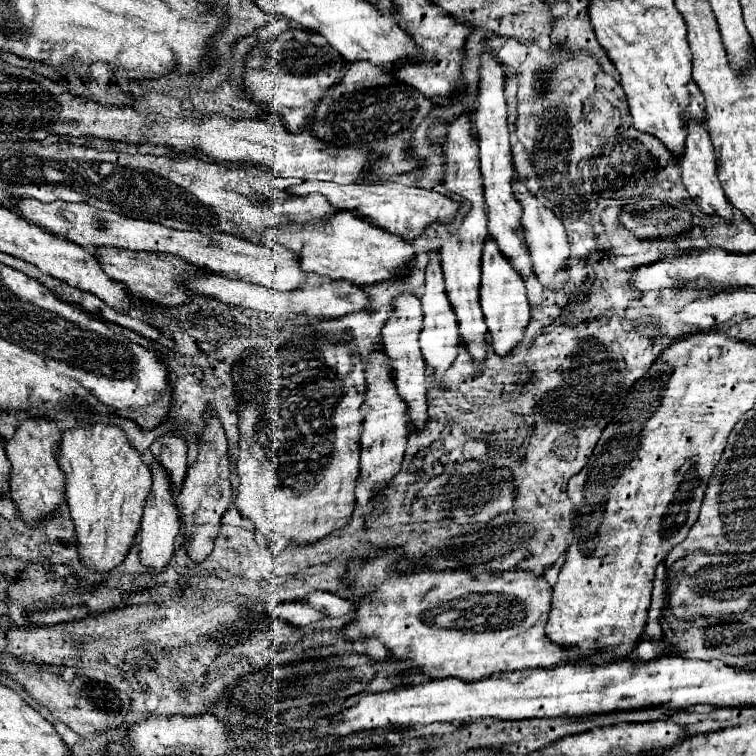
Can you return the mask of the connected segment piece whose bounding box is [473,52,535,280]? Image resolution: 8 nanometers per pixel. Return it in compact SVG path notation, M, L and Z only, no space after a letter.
M485 52L481 56L481 86L479 86L479 104L473 112L473 122L479 128L479 164L483 176L483 190L485 202L489 208L489 238L493 238L511 262L511 266L521 274L523 280L535 274L533 260L529 258L529 250L523 236L521 226L521 204L513 198L513 164L511 164L511 148L509 148L509 128L507 128L507 106L505 106L505 74L501 64L495 60L493 54Z

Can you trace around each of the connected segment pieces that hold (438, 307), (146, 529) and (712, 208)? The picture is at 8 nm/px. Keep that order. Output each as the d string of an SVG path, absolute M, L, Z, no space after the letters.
M429 252L429 266L427 266L425 278L427 280L425 280L425 288L423 288L423 296L421 296L421 304L423 304L423 330L421 330L419 344L421 344L421 352L423 352L423 358L425 358L427 366L431 366L433 374L443 384L443 374L453 366L453 362L457 358L459 332L457 332L457 320L455 320L453 308L451 308L449 298L445 294L439 254L435 254L435 252Z
M149 450L143 454L143 460L147 460L147 466L153 472L153 490L151 490L147 502L145 502L145 512L143 512L143 518L141 518L139 558L141 558L141 564L149 568L149 572L161 572L175 552L175 538L181 530L181 522L179 522L179 512L177 512L177 506L175 506L175 494L169 486L167 472L161 470L161 466L151 458Z
M689 122L689 130L687 130L687 146L685 146L685 152L681 156L681 176L683 176L683 184L693 200L693 204L707 216L719 216L723 218L725 222L731 222L733 220L733 206L731 202L725 198L723 194L723 188L717 180L717 168L715 168L715 150L713 150L713 144L709 140L709 134L705 130L705 124L693 124Z

